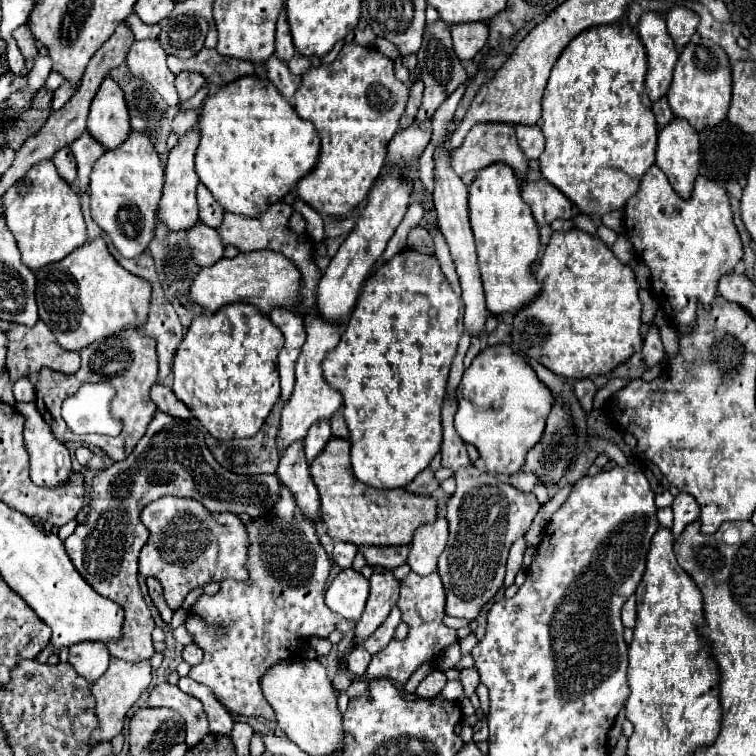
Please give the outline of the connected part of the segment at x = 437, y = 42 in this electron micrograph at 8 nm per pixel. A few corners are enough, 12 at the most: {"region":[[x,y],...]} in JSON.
{"region":[[449,25],[425,27],[417,51],[423,103],[415,123],[437,107],[467,81],[451,47]]}

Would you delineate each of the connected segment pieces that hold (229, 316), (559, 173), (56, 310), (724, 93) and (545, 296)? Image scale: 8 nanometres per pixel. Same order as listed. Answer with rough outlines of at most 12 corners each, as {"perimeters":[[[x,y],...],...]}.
{"perimeters":[[[233,303],[191,321],[173,391],[215,439],[279,399],[283,333]],[[583,31],[551,69],[541,173],[587,215],[655,163],[643,41]],[[103,237],[35,271],[63,349],[141,329],[151,285]],[[711,39],[689,43],[667,93],[695,131],[731,103],[729,57]],[[555,231],[513,345],[555,375],[641,351],[639,285],[585,231]]]}

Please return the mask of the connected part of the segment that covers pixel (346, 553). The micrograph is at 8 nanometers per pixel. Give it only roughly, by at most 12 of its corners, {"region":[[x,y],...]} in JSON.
{"region":[[337,541],[333,561],[341,569],[351,567],[357,545]]}

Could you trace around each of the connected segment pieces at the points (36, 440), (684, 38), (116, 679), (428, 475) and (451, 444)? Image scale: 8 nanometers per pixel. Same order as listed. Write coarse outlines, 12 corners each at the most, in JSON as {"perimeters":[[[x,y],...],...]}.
{"perimeters":[[[17,403],[33,483],[61,487],[73,473],[67,447],[35,403]],[[683,5],[669,9],[669,35],[683,49],[697,29],[699,17]],[[111,657],[91,685],[99,725],[91,745],[123,731],[151,683],[149,661]],[[427,467],[407,485],[407,491],[431,495],[439,481]],[[445,397],[443,461],[457,471],[471,463],[465,441],[453,427],[457,397]]]}

